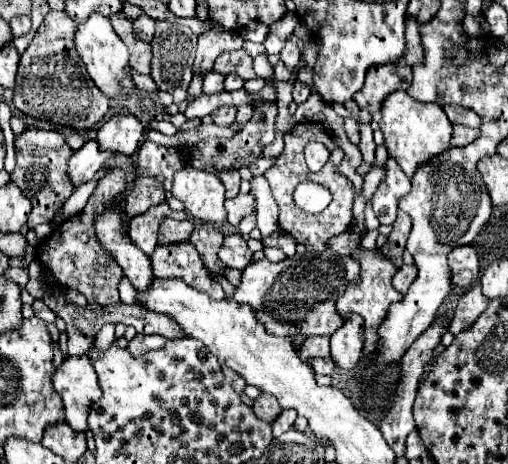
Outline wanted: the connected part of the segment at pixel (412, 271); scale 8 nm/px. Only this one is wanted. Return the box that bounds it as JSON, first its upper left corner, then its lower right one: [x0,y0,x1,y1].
[393,266,417,294]

